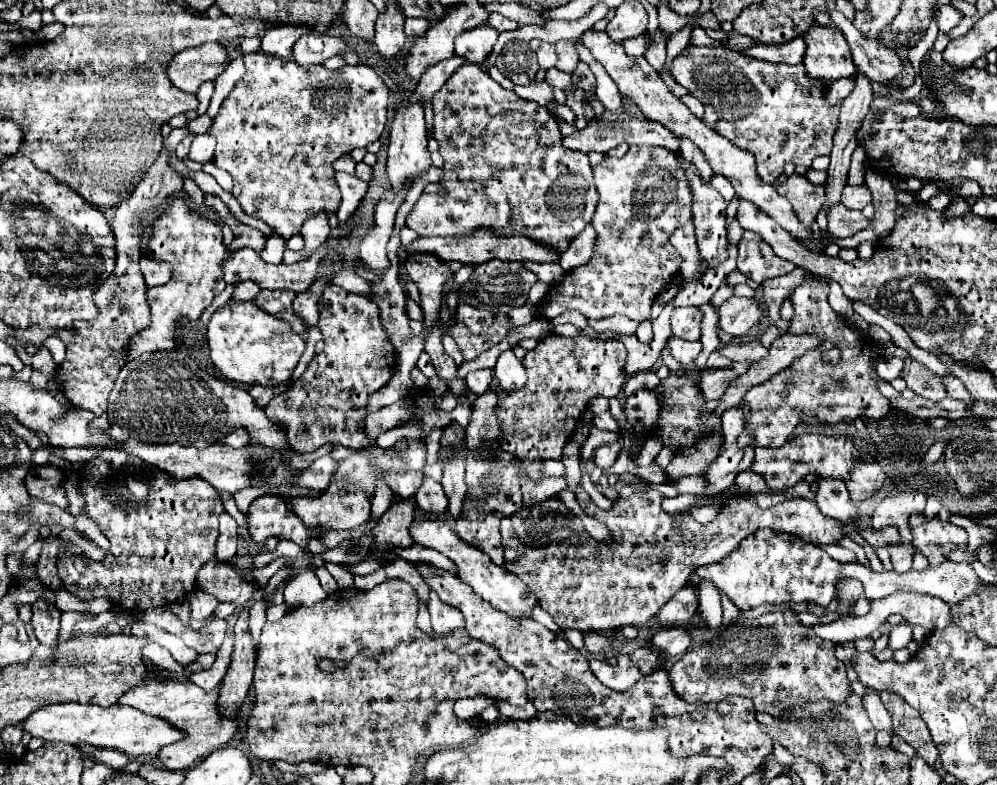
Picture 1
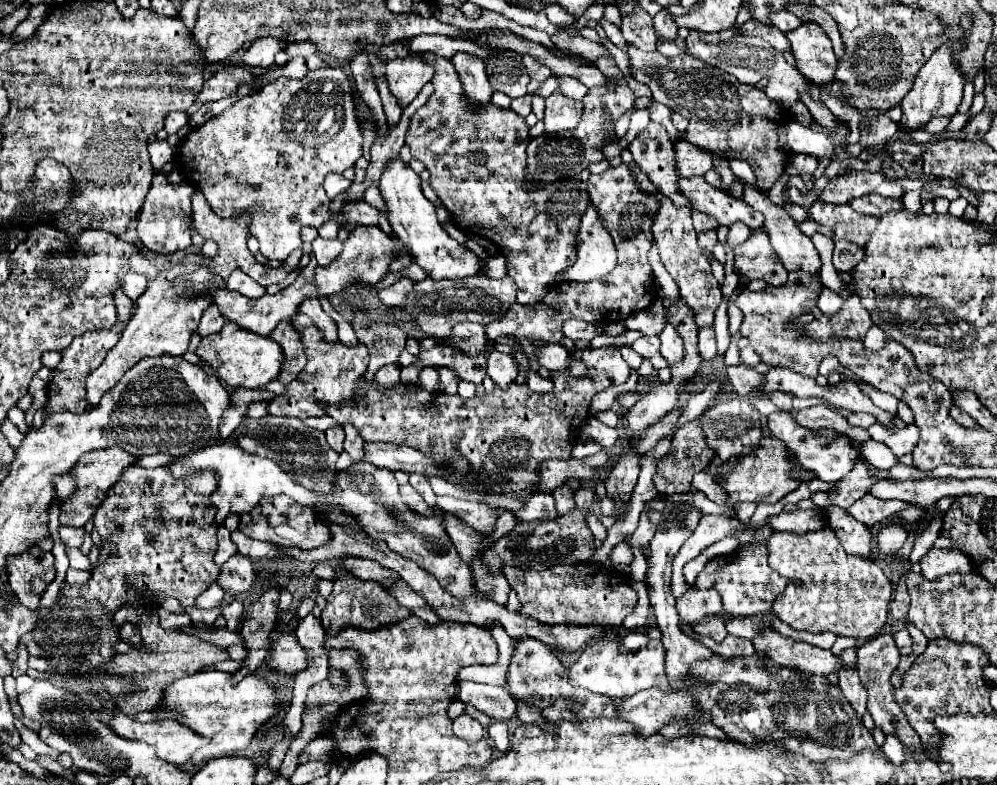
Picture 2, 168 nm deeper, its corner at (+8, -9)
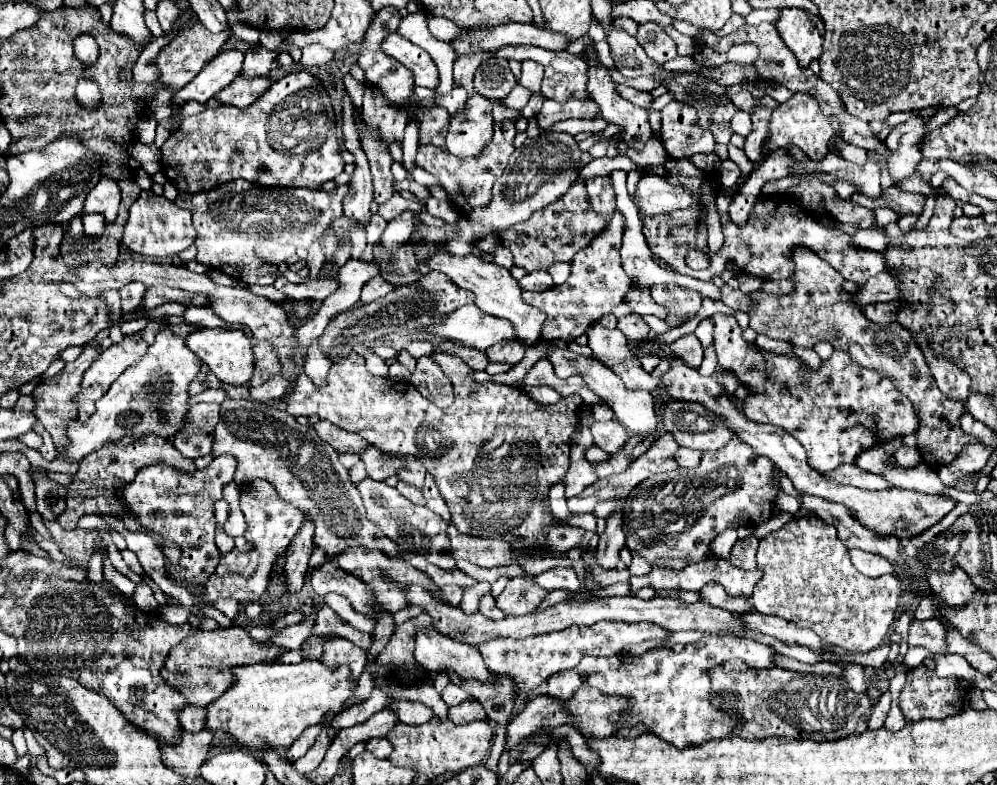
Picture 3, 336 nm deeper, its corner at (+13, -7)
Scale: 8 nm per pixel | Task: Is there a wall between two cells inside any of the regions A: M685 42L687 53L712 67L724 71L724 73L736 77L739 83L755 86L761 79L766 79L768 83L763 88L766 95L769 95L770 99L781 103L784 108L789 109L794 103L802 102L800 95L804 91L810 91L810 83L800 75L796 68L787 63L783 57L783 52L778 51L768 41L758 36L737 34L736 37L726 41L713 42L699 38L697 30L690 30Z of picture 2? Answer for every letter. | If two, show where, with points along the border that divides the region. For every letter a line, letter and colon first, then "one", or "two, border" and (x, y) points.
A: one

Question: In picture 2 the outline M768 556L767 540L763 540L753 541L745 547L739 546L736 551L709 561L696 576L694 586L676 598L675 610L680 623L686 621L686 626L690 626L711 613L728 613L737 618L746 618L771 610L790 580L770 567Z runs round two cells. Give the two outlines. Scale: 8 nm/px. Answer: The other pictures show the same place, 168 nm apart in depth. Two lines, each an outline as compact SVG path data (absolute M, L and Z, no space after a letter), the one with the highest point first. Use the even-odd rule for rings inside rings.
M767 540L753 541L745 547L739 546L736 551L709 561L696 576L694 586L702 590L715 589L723 603L723 613L737 618L751 617L756 613L771 610L778 597L783 595L790 580L770 567L768 556Z
M690 586L684 594L675 601L675 610L678 612L680 623L687 625L701 621L705 615L723 613L723 603L715 589L697 589Z

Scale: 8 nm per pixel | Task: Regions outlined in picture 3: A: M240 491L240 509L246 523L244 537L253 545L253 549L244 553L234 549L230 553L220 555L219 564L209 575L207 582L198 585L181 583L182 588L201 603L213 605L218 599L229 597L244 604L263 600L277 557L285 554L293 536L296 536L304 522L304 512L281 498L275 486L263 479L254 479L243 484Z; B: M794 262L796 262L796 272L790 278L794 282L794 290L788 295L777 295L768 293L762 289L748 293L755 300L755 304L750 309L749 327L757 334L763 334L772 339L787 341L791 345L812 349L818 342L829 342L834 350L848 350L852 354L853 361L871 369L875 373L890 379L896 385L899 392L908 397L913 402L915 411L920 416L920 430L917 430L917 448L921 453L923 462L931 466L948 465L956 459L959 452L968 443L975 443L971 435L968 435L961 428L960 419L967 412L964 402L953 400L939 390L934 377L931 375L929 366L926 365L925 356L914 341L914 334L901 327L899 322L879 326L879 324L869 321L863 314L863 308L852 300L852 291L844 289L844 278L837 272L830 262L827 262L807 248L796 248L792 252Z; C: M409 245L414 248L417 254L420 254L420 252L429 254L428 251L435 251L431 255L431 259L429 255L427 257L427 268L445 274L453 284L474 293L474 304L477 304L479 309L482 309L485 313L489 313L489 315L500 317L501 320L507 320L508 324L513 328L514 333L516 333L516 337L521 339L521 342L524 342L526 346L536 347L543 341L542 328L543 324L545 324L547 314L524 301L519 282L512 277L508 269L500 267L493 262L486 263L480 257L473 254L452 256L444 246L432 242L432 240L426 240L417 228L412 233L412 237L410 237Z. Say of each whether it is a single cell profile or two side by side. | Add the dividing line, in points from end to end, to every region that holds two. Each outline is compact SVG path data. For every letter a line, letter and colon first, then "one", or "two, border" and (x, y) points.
A: one
B: one
C: one

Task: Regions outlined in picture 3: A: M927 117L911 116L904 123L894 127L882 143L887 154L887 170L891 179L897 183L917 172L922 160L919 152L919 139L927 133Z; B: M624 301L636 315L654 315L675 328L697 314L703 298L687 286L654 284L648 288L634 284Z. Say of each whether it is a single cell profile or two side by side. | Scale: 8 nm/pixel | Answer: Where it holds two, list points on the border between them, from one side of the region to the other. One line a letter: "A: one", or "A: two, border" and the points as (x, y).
A: one
B: two, border (649, 288), (650, 296), (666, 310), (666, 319)

